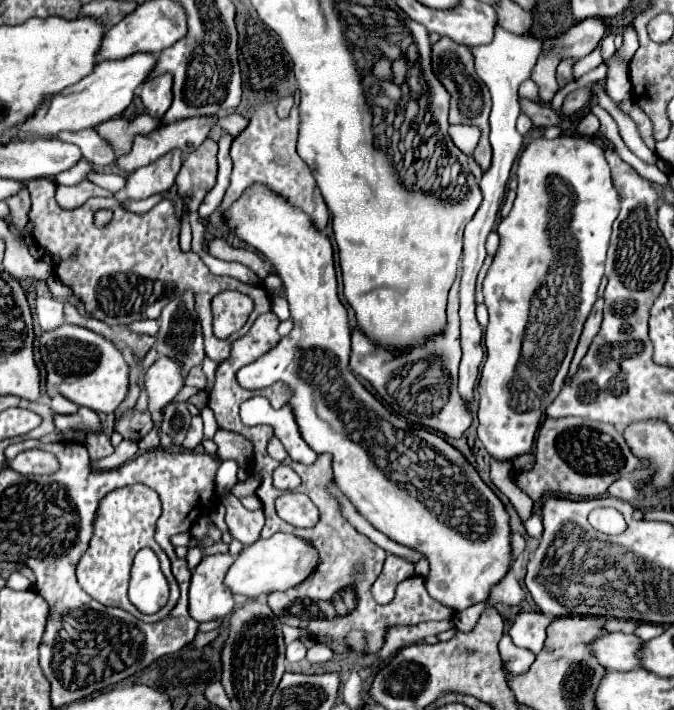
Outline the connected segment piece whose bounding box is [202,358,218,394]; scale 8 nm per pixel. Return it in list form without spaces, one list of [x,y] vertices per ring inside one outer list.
[[[206,358],[204,362],[202,362],[202,368],[204,368],[204,374],[206,374],[206,394],[210,394],[210,390],[212,390],[212,384],[214,384],[214,372],[216,372],[216,366],[218,364],[214,364],[210,358]]]

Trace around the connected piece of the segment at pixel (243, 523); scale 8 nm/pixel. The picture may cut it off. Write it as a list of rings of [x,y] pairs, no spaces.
[[[234,494],[224,496],[224,506],[226,506],[226,526],[232,538],[240,540],[242,544],[254,544],[260,538],[260,530],[264,528],[262,508],[246,510]]]

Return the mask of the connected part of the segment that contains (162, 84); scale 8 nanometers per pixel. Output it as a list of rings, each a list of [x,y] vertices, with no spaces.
[[[160,74],[158,78],[146,82],[140,90],[140,98],[150,116],[162,118],[172,104],[172,74]]]

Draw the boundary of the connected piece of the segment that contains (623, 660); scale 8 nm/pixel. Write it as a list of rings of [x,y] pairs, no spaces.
[[[604,634],[596,638],[590,644],[592,654],[596,654],[596,660],[608,668],[608,670],[634,670],[640,668],[640,662],[636,660],[636,652],[642,646],[642,640],[634,634]]]

